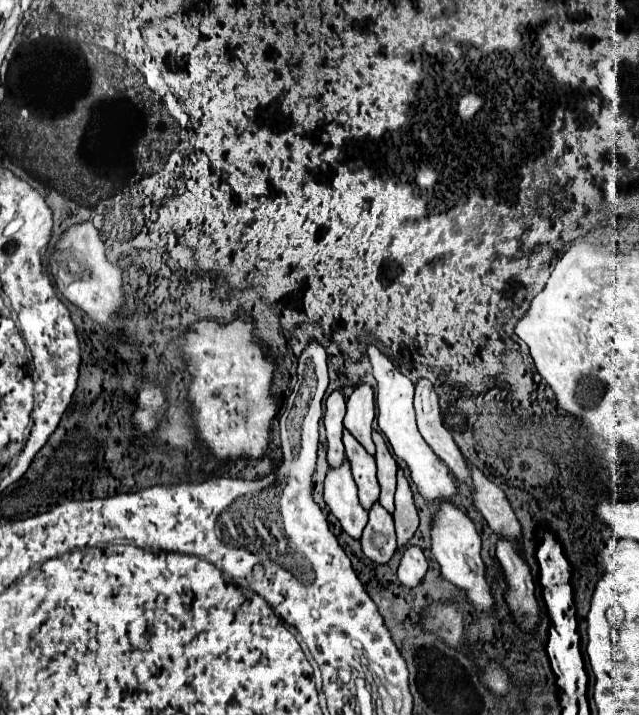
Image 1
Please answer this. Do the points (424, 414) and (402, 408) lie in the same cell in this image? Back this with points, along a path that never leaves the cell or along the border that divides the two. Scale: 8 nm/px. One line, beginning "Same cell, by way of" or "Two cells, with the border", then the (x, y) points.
Two cells, with the border (414, 380), (413, 407), (418, 432), (427, 442), (427, 445), (437, 454), (437, 457), (447, 465), (450, 472)

